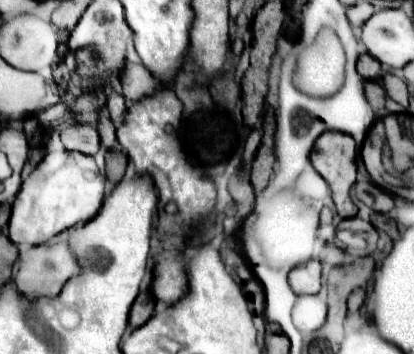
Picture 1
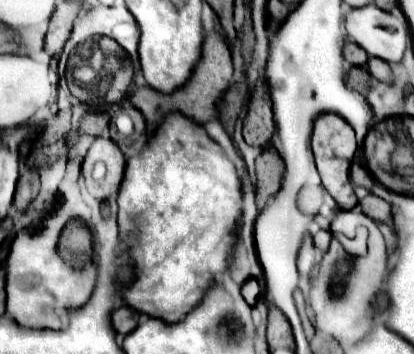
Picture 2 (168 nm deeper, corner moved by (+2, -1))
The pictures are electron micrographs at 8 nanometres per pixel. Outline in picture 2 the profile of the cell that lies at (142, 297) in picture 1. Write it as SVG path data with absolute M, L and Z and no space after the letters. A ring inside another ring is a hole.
M120 306L120 308L112 310L110 320L112 320L112 328L118 334L126 336L126 334L132 332L132 328L136 328L136 324L138 324L138 312L130 310L128 306Z

